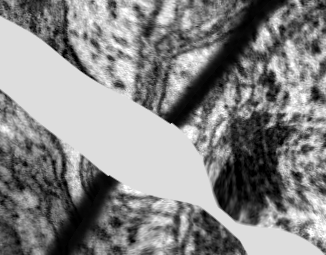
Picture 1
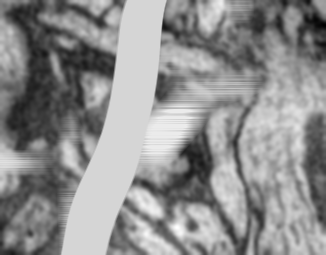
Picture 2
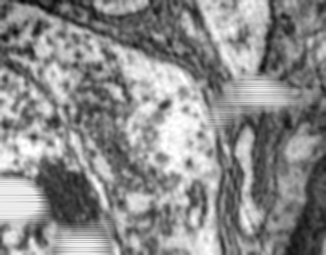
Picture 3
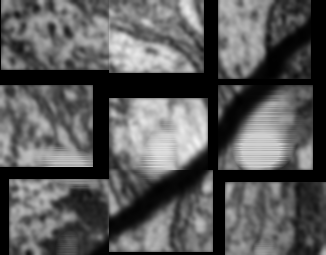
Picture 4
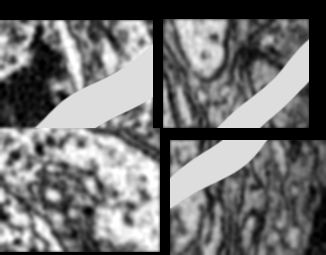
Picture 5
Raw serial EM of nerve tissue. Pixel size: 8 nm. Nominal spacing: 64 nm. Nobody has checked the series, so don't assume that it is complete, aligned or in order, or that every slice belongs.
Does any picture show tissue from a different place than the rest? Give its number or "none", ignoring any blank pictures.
2

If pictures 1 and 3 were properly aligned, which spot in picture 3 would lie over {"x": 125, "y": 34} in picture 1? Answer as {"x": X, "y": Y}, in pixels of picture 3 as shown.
{"x": 212, "y": 16}

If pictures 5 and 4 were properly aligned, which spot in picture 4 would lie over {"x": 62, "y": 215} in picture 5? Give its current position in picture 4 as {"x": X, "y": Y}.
{"x": 79, "y": 118}

